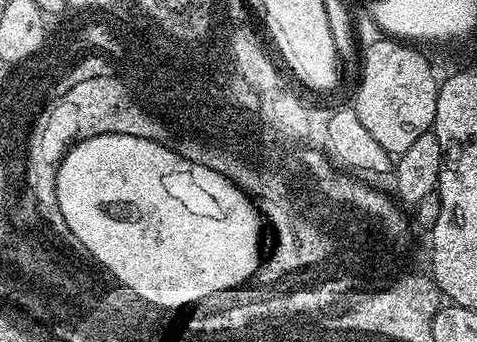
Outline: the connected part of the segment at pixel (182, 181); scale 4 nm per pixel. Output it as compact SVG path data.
M123 134L92 136L74 143L63 156L62 163L58 166L56 196L73 241L90 246L90 251L98 254L98 259L106 262L106 267L114 270L115 276L123 278L124 284L132 287L132 292L146 294L147 300L153 302L166 302L166 306L174 306L174 302L192 302L192 299L198 298L198 294L217 292L218 286L230 286L233 282L238 282L238 278L247 278L250 270L254 270L254 234L258 234L258 218L254 218L254 210L246 206L246 198L242 198L238 190L230 190L230 186L226 186L222 178L214 178L210 170L198 170L198 166L182 162L183 157L175 150L169 150L153 137L146 137Z

